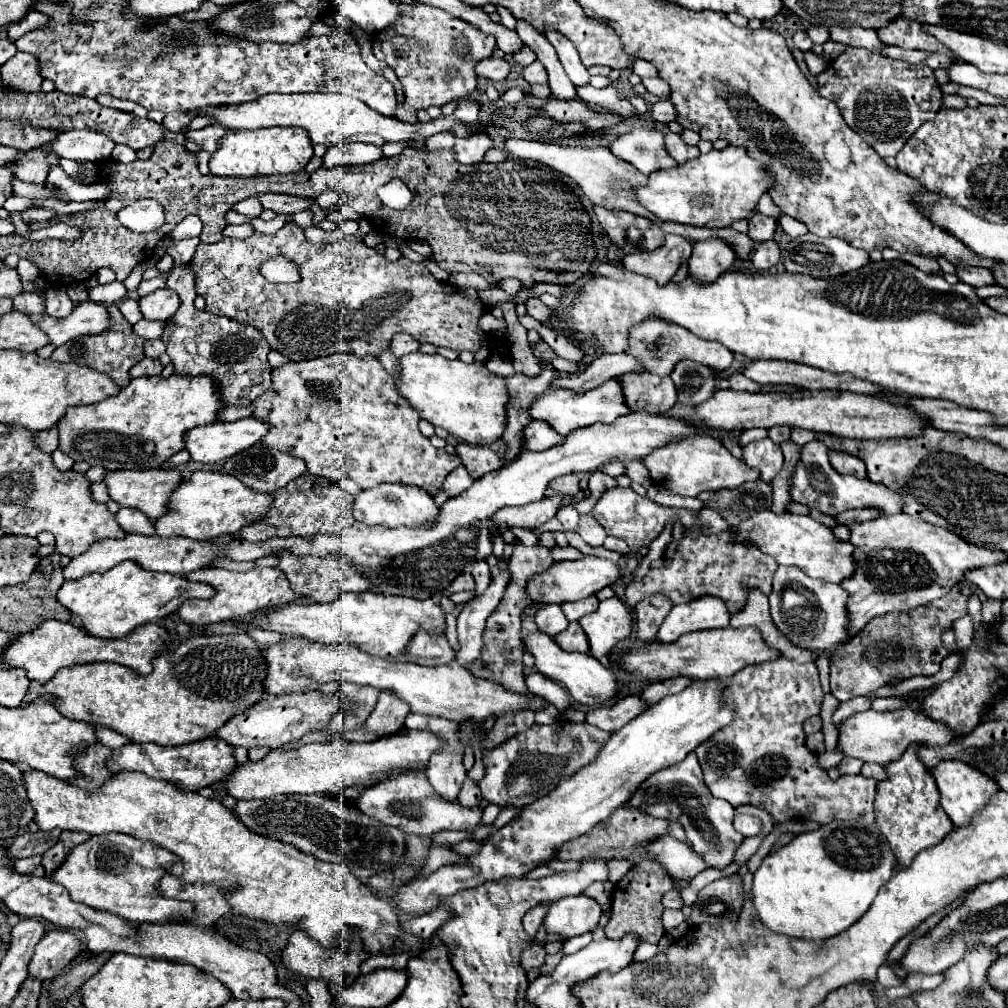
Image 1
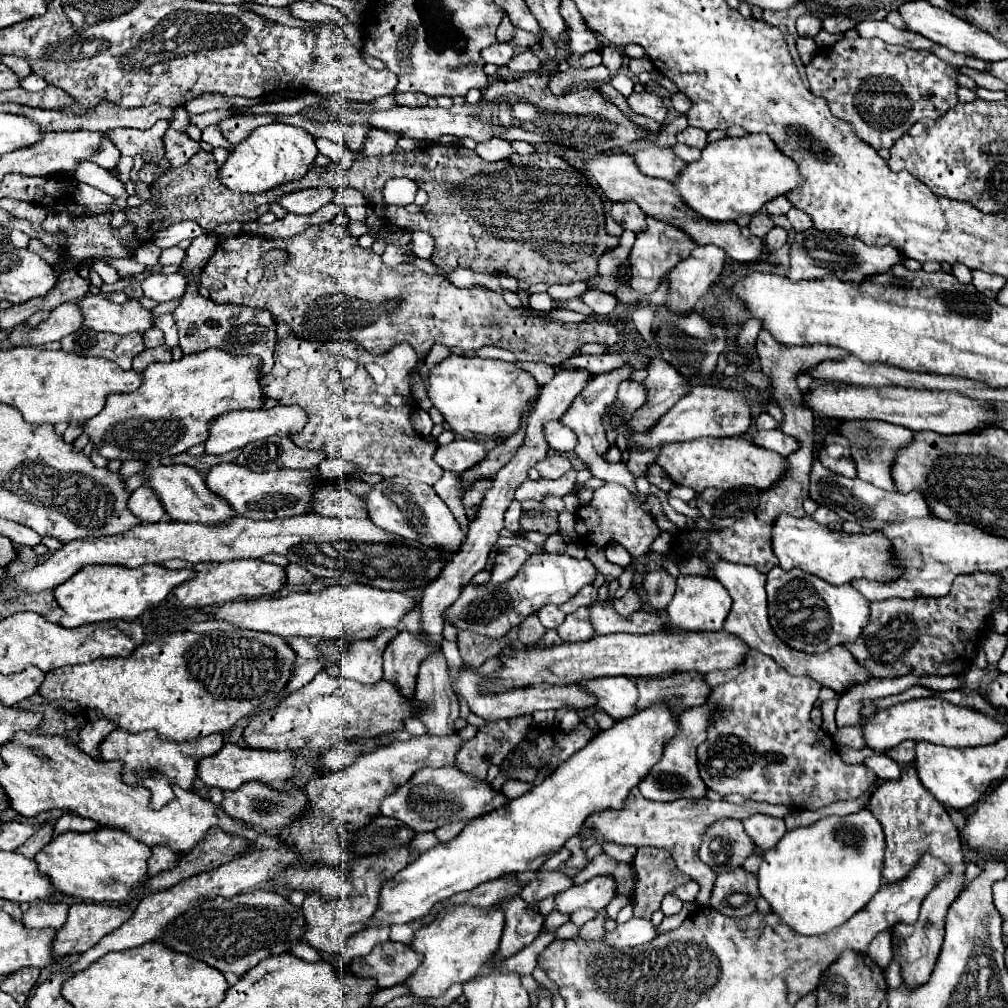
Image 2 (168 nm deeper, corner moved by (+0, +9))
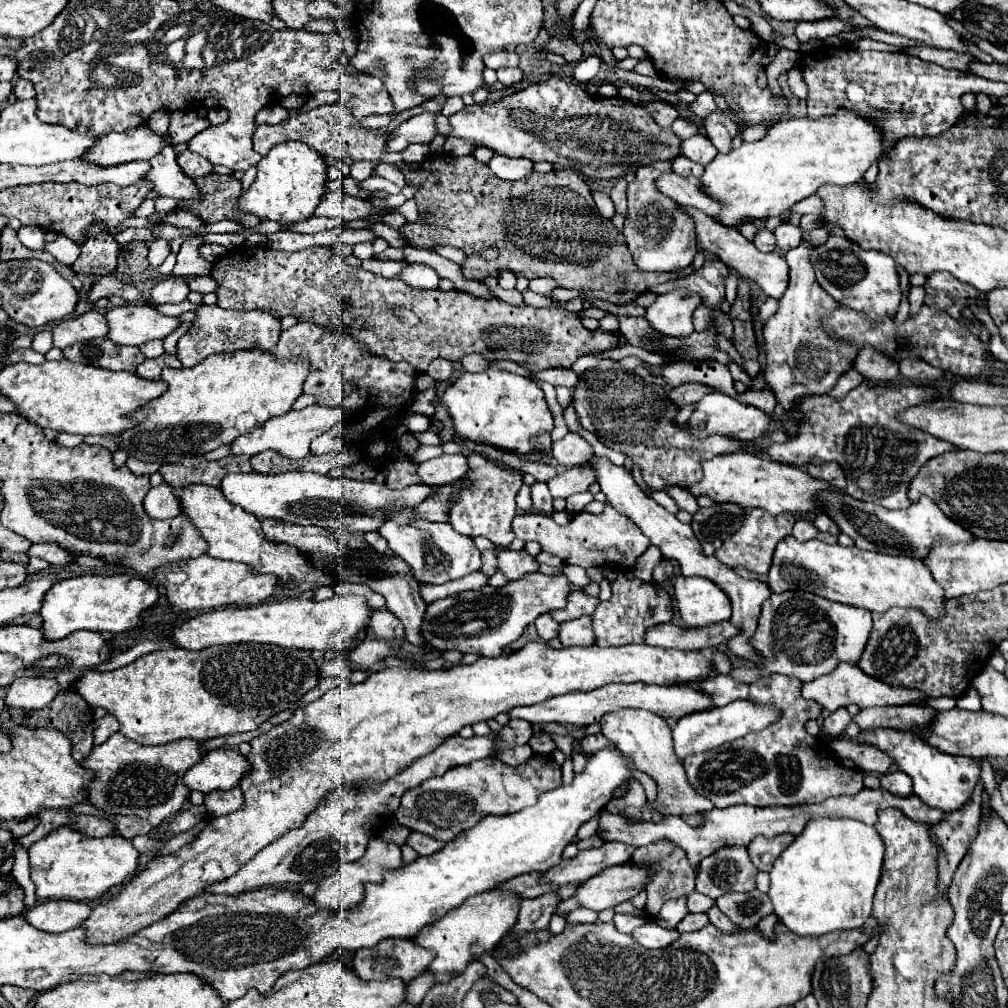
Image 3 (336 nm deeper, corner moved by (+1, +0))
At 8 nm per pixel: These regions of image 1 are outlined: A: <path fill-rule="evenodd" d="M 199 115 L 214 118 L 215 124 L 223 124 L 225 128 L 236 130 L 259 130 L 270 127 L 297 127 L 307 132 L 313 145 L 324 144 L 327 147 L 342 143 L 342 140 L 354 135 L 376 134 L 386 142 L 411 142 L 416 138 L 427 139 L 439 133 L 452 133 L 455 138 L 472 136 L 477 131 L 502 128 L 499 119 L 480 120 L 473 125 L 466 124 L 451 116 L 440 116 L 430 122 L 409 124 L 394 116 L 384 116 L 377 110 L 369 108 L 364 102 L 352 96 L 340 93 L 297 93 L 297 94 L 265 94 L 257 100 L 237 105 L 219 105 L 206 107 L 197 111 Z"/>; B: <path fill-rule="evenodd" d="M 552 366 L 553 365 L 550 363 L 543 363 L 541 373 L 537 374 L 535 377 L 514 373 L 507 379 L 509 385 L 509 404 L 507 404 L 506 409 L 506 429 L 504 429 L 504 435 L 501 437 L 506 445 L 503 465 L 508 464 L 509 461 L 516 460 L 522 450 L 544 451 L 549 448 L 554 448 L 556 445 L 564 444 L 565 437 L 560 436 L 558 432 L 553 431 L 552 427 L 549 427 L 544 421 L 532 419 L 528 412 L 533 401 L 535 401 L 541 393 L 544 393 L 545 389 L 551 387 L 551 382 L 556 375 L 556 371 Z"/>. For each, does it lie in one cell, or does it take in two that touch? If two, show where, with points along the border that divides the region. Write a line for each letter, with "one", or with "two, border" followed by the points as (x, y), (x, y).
A: one
B: two, border (533, 419), (525, 426), (521, 434), (523, 449)

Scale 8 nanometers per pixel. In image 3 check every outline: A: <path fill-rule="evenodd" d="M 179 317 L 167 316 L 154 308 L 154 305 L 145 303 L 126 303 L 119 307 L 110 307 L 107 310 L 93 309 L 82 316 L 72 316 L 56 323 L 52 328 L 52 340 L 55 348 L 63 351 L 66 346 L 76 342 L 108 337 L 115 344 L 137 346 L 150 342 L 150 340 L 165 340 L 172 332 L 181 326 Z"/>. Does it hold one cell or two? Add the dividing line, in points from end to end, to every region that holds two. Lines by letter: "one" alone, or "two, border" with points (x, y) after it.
A: two, border (105, 310), (108, 326), (107, 336)

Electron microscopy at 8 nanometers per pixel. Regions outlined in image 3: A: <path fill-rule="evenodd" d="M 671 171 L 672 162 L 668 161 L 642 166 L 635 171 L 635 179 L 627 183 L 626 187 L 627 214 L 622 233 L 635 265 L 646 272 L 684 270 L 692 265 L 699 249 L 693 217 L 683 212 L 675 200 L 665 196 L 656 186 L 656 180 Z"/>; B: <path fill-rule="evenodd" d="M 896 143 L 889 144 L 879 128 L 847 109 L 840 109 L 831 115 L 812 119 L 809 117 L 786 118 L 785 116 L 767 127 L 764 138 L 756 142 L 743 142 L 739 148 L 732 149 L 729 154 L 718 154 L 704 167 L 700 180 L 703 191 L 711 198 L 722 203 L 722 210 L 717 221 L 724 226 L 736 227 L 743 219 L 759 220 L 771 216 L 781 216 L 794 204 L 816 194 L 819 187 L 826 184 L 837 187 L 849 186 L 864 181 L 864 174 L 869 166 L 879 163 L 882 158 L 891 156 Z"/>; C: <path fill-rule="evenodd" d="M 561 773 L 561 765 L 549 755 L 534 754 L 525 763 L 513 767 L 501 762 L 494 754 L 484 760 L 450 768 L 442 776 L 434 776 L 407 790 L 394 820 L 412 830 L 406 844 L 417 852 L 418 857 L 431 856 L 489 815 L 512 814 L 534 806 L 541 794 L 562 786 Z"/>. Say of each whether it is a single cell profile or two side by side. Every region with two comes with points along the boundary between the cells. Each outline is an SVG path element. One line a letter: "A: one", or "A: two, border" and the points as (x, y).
A: one
B: one
C: two, border (412, 831), (426, 833), (444, 843)

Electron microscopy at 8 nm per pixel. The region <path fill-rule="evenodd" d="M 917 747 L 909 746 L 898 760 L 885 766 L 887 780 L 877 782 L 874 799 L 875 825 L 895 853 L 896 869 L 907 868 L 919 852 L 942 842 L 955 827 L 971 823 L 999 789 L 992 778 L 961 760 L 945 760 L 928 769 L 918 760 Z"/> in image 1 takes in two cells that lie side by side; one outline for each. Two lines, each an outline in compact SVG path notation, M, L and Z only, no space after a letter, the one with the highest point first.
M917 745L909 746L898 760L885 766L887 780L877 782L877 793L874 799L875 825L884 834L887 844L895 853L896 869L907 868L919 852L939 844L948 833L955 830L954 823L939 804L940 792L937 791L934 778L929 774L927 765L920 762L916 756L917 747Z
M957 759L938 763L934 768L929 769L929 774L934 778L937 791L940 792L939 804L954 823L954 827L965 827L971 823L975 813L983 811L988 805L988 800L991 800L999 789L997 782L992 778Z

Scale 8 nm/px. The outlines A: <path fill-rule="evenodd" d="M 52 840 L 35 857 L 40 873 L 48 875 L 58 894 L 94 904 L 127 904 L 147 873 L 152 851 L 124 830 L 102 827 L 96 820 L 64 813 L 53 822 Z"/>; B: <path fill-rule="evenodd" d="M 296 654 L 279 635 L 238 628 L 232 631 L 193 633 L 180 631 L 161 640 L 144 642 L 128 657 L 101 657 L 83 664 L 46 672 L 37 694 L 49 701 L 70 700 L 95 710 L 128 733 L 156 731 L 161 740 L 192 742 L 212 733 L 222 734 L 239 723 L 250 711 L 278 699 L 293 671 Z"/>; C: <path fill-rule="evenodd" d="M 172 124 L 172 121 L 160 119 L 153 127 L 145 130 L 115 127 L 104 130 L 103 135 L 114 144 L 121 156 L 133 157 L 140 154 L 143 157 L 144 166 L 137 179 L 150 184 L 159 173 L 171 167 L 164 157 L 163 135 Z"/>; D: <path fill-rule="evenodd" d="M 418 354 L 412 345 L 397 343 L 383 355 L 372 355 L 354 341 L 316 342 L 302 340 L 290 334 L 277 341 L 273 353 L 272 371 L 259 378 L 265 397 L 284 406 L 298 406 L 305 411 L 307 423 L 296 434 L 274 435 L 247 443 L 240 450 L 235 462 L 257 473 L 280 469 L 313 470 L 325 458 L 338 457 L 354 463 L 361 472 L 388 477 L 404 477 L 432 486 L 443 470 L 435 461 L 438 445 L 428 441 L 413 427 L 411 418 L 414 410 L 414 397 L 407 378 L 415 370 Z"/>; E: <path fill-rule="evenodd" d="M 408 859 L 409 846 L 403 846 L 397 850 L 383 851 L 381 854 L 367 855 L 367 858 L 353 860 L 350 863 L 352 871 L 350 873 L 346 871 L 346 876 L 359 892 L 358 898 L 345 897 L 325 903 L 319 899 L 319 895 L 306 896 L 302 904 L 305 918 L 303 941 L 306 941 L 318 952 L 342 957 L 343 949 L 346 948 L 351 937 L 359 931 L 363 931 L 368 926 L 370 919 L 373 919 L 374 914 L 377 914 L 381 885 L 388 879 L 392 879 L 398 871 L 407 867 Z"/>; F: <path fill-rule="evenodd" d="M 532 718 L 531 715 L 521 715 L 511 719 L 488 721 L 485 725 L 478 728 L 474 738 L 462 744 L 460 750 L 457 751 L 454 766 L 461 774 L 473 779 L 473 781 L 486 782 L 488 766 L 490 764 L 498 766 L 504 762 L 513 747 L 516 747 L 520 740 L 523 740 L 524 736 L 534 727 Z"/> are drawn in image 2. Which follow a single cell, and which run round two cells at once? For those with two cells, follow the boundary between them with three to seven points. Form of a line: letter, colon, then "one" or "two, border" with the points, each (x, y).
A: two, border (100, 826), (90, 831), (66, 831), (52, 837)
B: one
C: one
D: two, border (289, 436), (298, 446), (321, 450), (326, 457)
E: one
F: one

